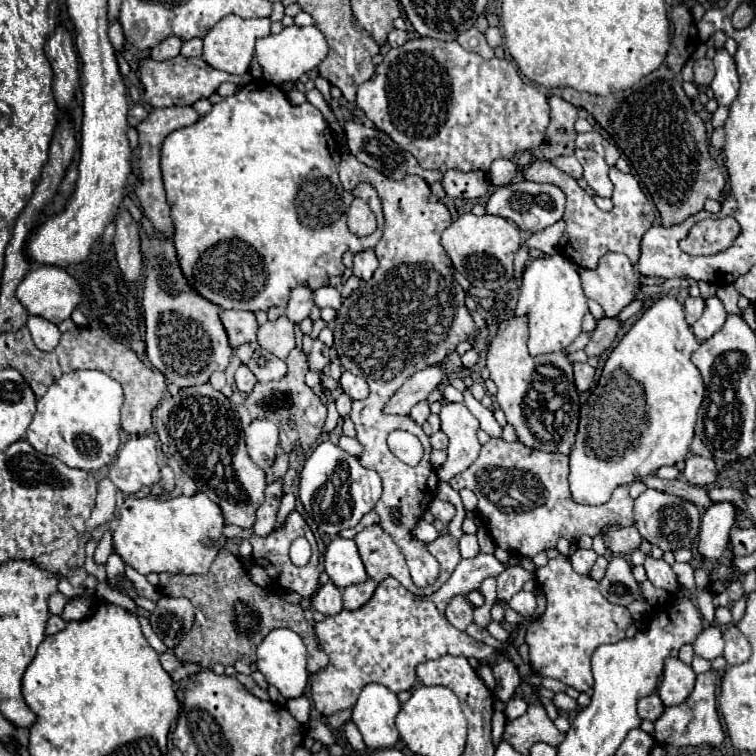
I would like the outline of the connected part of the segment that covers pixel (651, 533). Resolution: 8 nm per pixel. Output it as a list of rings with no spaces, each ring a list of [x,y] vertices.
[[[647,489],[635,499],[635,527],[639,529],[643,539],[647,539],[651,545],[657,545],[663,551],[677,551],[683,547],[691,549],[695,537],[699,535],[699,525],[701,525],[699,509],[687,499],[655,489]]]

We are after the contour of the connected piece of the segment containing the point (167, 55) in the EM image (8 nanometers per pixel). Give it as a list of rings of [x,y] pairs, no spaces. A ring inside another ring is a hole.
[[[171,35],[169,39],[163,39],[157,47],[151,49],[151,59],[157,59],[157,61],[165,61],[165,59],[173,59],[179,55],[181,51],[181,45],[183,41],[177,39],[175,35]]]

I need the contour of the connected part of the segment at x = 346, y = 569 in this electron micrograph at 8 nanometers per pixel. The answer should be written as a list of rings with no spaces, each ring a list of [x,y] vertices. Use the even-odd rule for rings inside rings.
[[[335,537],[325,551],[325,573],[339,587],[345,589],[367,579],[363,561],[353,539]]]

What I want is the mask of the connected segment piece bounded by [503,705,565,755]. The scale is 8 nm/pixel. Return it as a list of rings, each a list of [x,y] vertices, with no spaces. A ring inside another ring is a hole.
[[[529,705],[525,715],[519,719],[507,721],[503,739],[513,745],[519,753],[529,755],[529,749],[533,743],[543,741],[551,747],[557,747],[565,735],[553,725],[553,721],[547,717],[547,711],[543,705]]]

